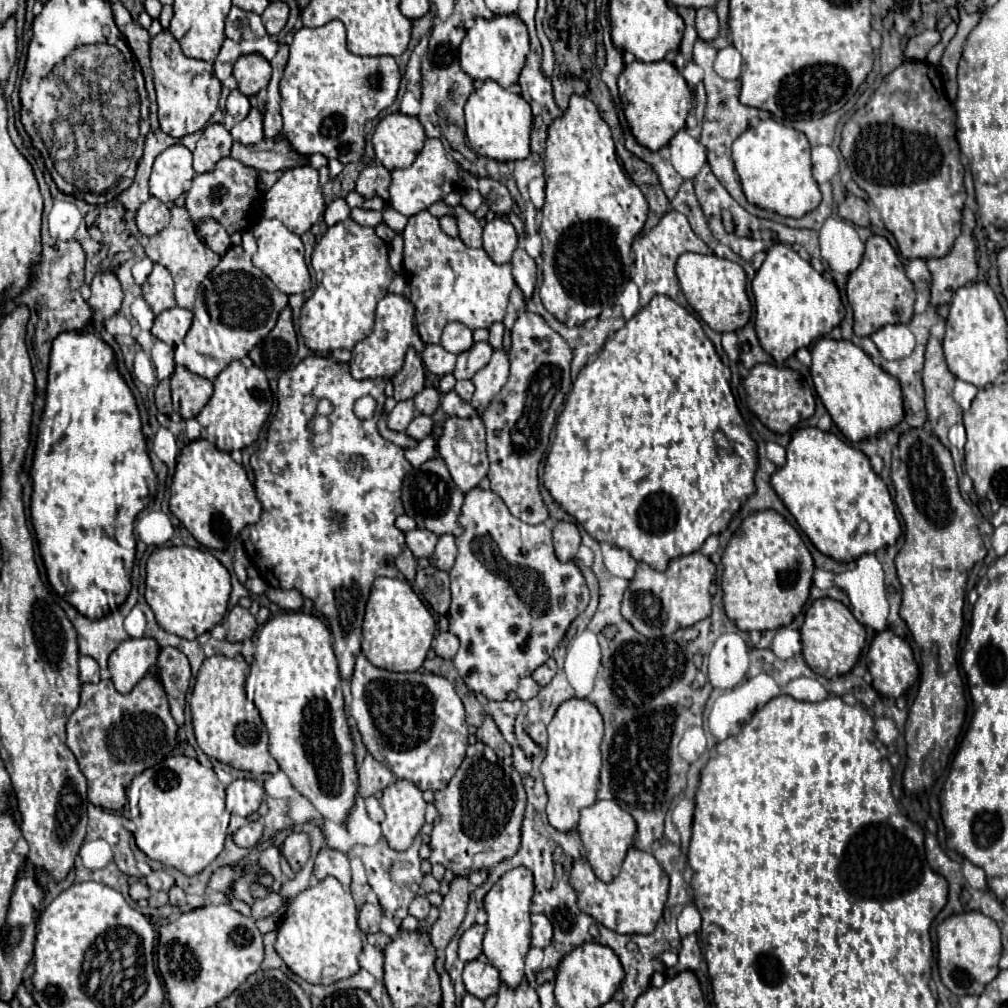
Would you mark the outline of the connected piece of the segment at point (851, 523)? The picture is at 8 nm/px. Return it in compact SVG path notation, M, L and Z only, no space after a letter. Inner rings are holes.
M819 428L795 430L787 446L787 462L771 476L771 486L815 548L835 562L847 564L861 554L893 546L901 536L889 490L871 470L869 458L831 432ZM861 524L869 528L861 532Z

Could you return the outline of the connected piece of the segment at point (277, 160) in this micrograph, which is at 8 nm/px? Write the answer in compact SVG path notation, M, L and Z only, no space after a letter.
M285 138L263 140L253 146L233 142L231 156L259 172L277 172L283 168L295 168L295 166L305 164L305 156L297 154Z

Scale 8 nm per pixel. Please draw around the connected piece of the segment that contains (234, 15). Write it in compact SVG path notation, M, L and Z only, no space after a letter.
M231 8L227 20L225 20L225 36L241 42L241 40L253 40L253 38L263 38L265 26L261 22L261 18L253 12L241 10L241 8Z

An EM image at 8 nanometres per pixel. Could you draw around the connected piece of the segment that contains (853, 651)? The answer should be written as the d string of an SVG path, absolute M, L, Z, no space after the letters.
M819 598L813 602L813 606L805 612L805 622L799 632L805 662L815 674L825 678L847 674L857 664L867 636L865 628L853 618L851 610L831 598Z

